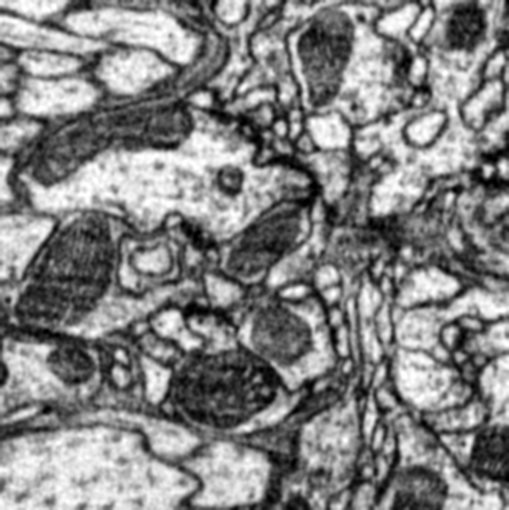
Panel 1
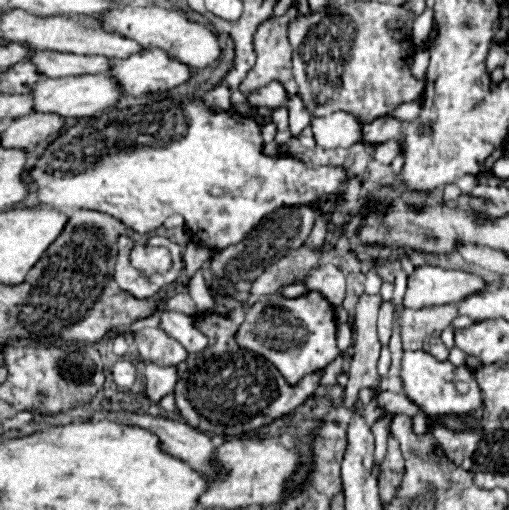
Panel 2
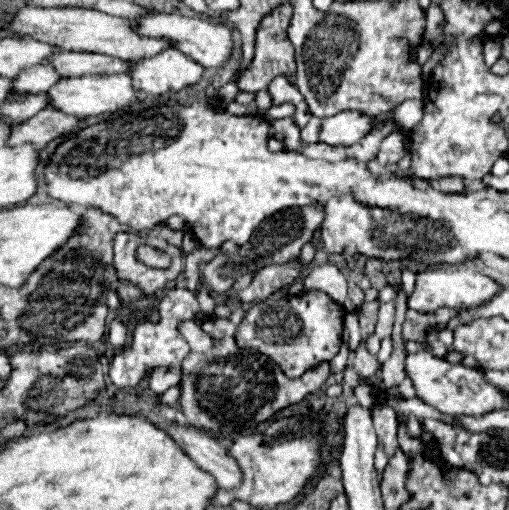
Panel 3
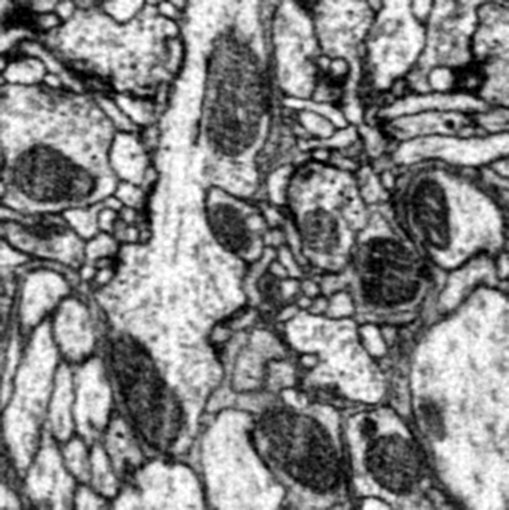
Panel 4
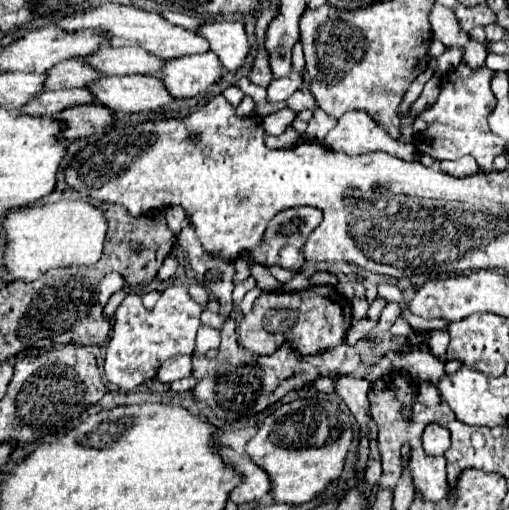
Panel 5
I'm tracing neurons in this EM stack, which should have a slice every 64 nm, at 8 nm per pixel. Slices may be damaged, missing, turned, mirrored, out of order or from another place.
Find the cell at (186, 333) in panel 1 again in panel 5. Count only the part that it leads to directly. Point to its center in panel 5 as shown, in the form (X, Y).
(208, 339)

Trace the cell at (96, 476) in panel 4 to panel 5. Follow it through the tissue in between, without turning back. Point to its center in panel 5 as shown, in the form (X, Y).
(51, 102)

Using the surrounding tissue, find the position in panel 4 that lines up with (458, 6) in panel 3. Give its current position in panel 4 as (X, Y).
(6, 51)

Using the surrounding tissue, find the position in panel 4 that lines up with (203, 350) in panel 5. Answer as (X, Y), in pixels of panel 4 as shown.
(349, 307)

